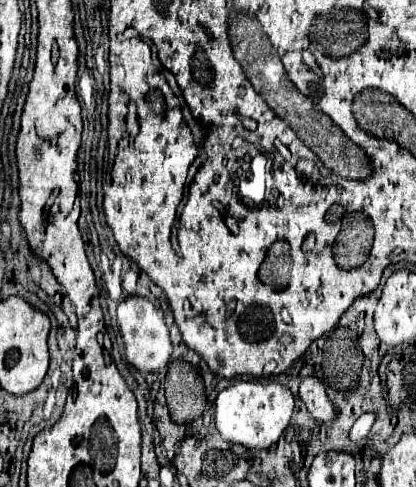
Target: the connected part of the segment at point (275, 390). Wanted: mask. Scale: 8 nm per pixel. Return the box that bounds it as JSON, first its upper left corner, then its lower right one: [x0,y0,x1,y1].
[215,381,295,449]

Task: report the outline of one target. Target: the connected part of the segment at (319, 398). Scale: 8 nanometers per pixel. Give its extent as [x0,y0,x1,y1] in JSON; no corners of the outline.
[299,377,335,423]

